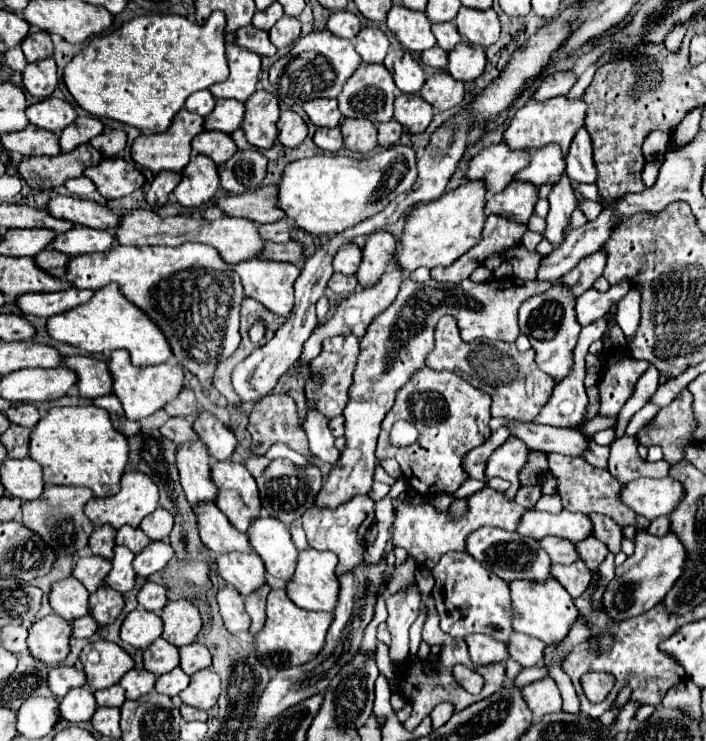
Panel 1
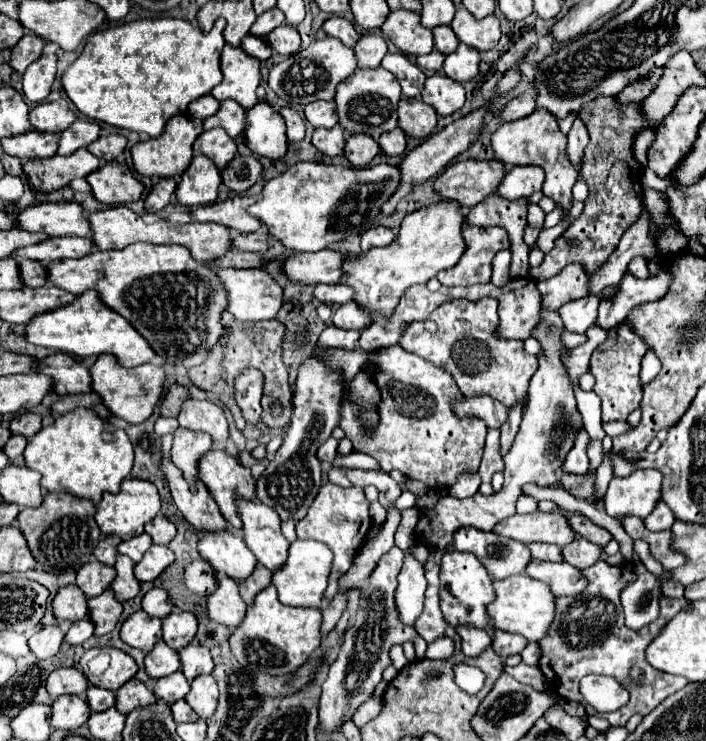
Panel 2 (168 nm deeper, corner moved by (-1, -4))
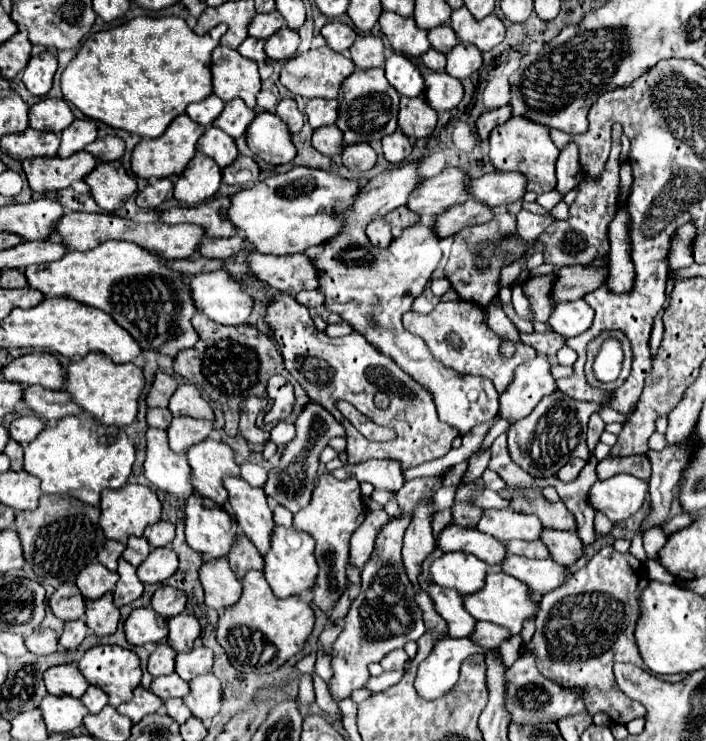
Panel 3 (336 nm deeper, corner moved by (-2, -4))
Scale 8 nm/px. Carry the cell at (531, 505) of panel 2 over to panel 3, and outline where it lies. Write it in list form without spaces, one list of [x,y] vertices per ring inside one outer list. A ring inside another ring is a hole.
[[[487,488],[477,494],[475,504],[477,504],[477,506],[483,506],[483,508],[499,508],[499,510],[501,510],[501,508],[511,508],[509,500],[499,498],[497,492],[491,492],[491,490],[487,490]]]

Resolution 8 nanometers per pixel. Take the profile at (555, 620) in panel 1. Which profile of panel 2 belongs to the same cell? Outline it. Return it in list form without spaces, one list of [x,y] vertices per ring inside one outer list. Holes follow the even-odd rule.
[[[526,574],[508,576],[506,580],[492,582],[496,598],[488,604],[488,616],[490,616],[490,628],[506,630],[524,636],[526,640],[542,640],[546,636],[546,630],[554,618],[554,596],[550,594],[550,588],[546,584],[540,584],[538,580],[532,580]]]

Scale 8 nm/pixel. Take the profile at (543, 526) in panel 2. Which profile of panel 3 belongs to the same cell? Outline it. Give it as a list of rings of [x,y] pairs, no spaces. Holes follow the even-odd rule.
[[[485,510],[477,528],[483,534],[495,536],[497,540],[539,540],[543,524],[533,514],[523,514],[515,510]]]

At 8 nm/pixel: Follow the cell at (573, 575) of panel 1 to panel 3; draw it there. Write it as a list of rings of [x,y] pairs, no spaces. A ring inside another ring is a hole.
[[[513,554],[507,556],[507,564],[503,564],[501,570],[525,582],[539,596],[559,588],[565,582],[565,574],[567,574],[567,568],[557,564],[551,558],[531,560],[531,558],[513,556]]]

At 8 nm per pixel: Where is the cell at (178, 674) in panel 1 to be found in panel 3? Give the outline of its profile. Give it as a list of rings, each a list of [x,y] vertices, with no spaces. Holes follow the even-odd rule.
[[[169,674],[169,676],[159,676],[159,678],[153,678],[151,682],[151,692],[157,694],[161,700],[167,700],[167,698],[173,698],[173,696],[187,696],[189,694],[189,684],[179,678],[179,674]]]

